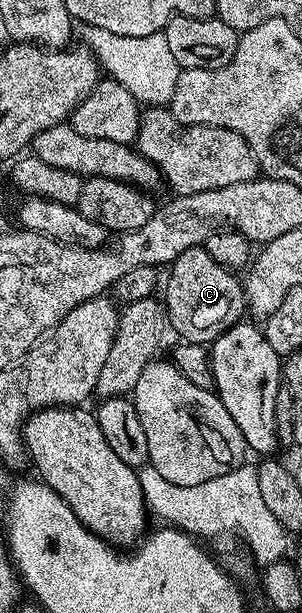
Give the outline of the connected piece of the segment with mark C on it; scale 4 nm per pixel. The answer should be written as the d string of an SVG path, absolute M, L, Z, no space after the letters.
M206 246L185 249L185 253L181 253L175 262L170 264L168 271L171 272L168 275L166 272L165 290L162 292L161 299L165 304L170 330L175 330L180 335L178 337L180 340L210 345L215 342L217 337L221 337L221 333L225 333L244 318L245 287L240 276L227 267L217 265L217 261L213 261L213 257L209 257Z

